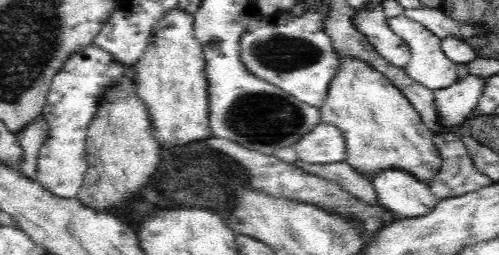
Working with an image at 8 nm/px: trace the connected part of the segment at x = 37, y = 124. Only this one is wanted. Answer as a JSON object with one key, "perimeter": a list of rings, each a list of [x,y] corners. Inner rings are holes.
{"perimeter":[[[43,117],[32,120],[26,127],[26,130],[18,136],[18,146],[21,150],[18,162],[18,171],[22,178],[30,182],[37,182],[38,169],[37,162],[39,152],[48,138],[48,128],[45,126]]]}

